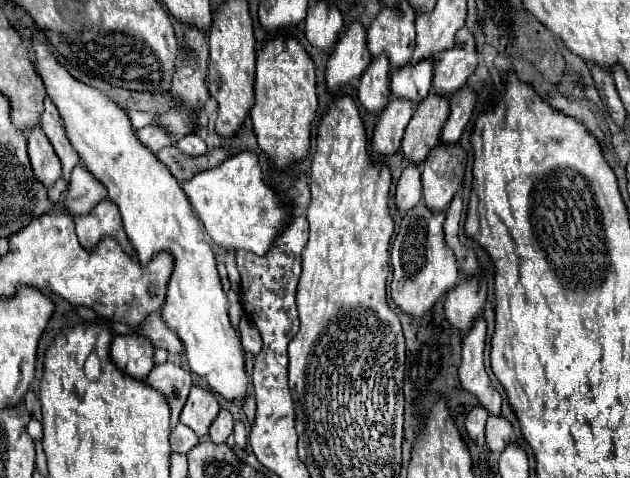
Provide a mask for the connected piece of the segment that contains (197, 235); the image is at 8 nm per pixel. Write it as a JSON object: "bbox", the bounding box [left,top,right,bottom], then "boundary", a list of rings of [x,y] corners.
{"bbox":[30,38,250,400],"boundary":[[[30,38],[30,44],[34,68],[40,72],[48,98],[58,108],[70,144],[80,154],[84,166],[106,186],[108,198],[120,208],[124,230],[140,262],[148,264],[160,250],[170,250],[174,254],[174,272],[168,282],[162,320],[170,330],[176,330],[184,342],[190,370],[204,378],[222,398],[246,400],[250,378],[244,368],[240,334],[232,328],[228,318],[228,300],[220,284],[208,236],[194,216],[178,180],[152,150],[140,146],[136,130],[118,102],[98,88],[76,80],[38,38]]]}

